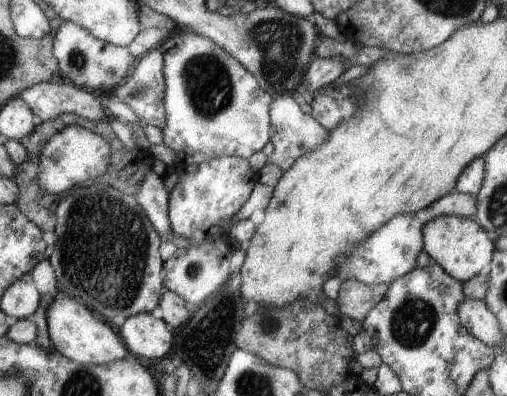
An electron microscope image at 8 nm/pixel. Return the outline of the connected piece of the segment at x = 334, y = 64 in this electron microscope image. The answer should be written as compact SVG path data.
M342 56L313 59L304 75L302 85L312 93L320 87L333 84L348 69Z

